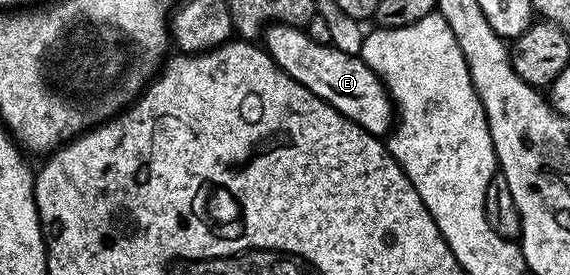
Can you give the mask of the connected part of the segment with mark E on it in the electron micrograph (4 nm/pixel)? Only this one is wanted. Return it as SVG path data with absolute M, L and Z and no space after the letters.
M278 23L270 26L266 30L265 48L269 56L281 66L290 77L297 83L301 83L313 95L317 95L325 103L329 103L341 115L348 117L353 123L357 123L365 131L376 135L383 135L392 128L393 125L393 102L390 93L387 92L381 78L367 66L363 58L354 54L346 53L335 48L334 44L322 45L314 42L302 28L293 25L280 25Z

